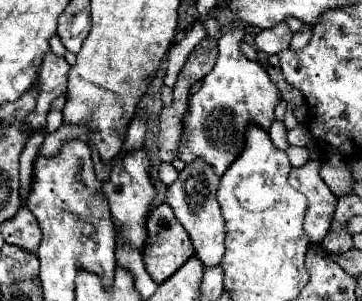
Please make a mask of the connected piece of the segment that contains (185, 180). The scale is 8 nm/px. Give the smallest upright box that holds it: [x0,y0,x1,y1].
[166,157,226,265]

